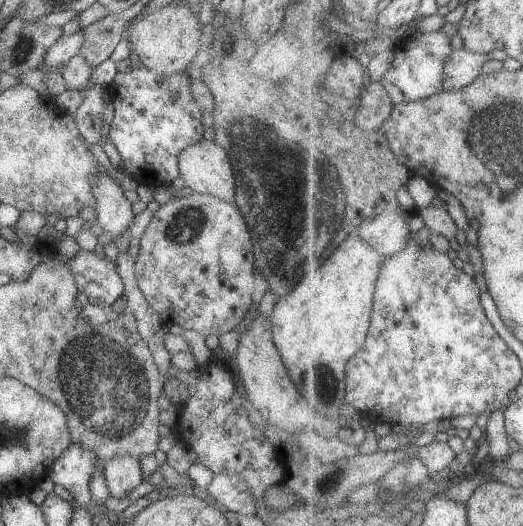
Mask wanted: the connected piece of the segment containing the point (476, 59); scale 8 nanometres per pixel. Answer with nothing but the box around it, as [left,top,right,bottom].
[445,47,491,91]

